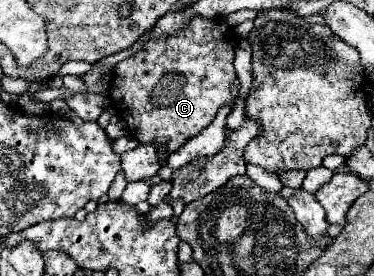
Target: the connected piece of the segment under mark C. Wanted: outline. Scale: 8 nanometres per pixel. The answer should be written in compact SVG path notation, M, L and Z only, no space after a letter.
M193 16L185 32L177 32L177 36L165 36L165 40L149 40L133 58L119 62L115 66L117 76L113 74L109 96L115 112L127 122L131 136L141 144L151 144L157 140L159 144L167 146L167 154L173 154L189 138L207 128L223 100L229 102L231 98L229 88L237 78L233 68L237 45L238 38L225 20L205 20L203 16Z

